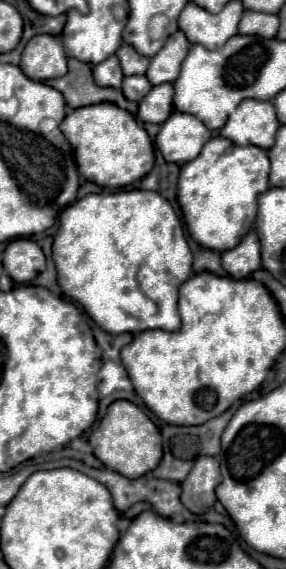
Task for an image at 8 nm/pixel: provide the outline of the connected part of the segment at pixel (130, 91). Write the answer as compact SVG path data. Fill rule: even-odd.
M131 75L123 79L123 95L129 101L139 103L149 93L149 89L151 89L151 83L149 79L145 79L145 75Z

